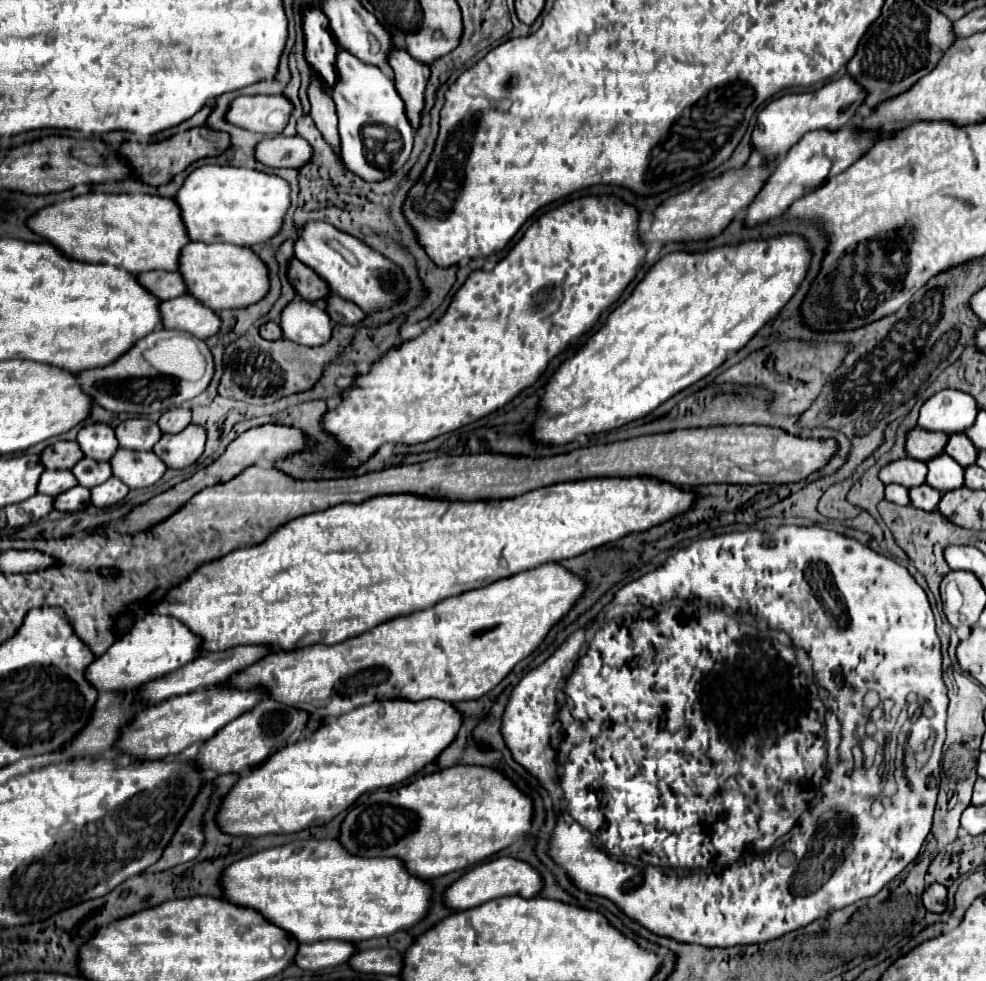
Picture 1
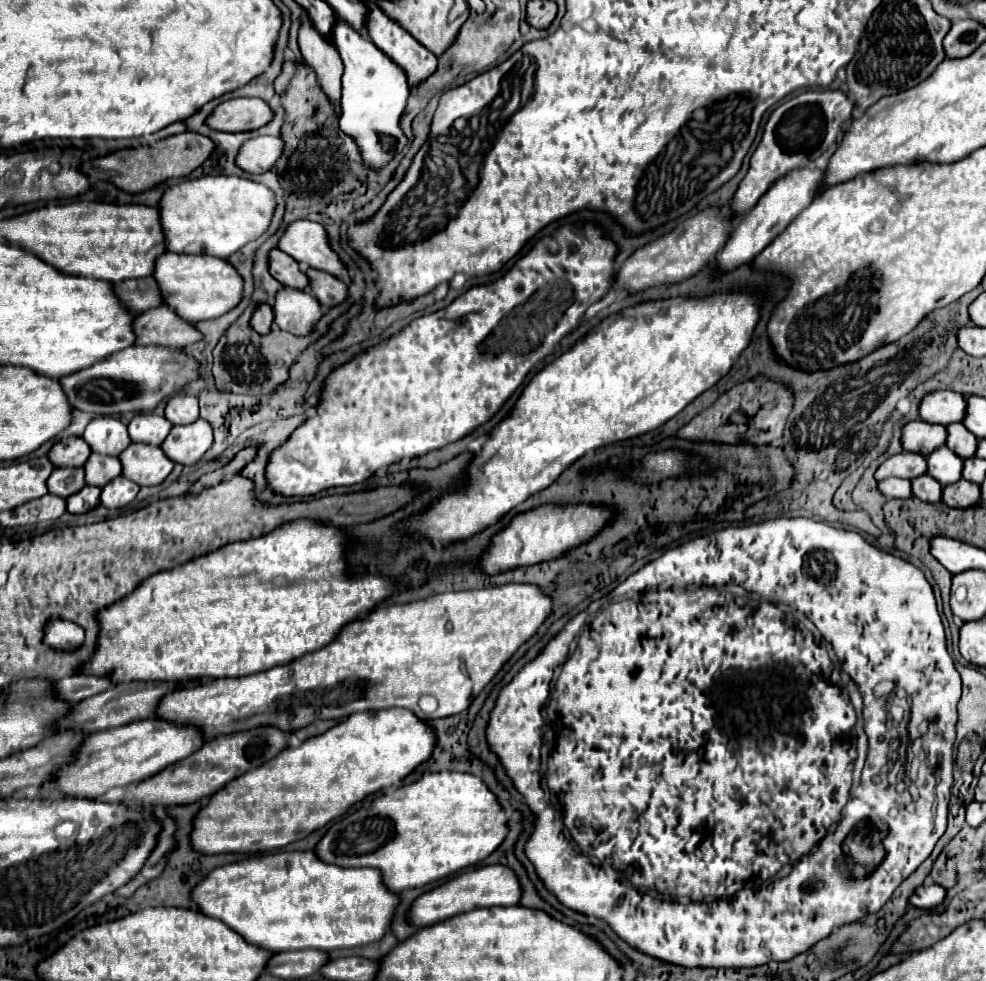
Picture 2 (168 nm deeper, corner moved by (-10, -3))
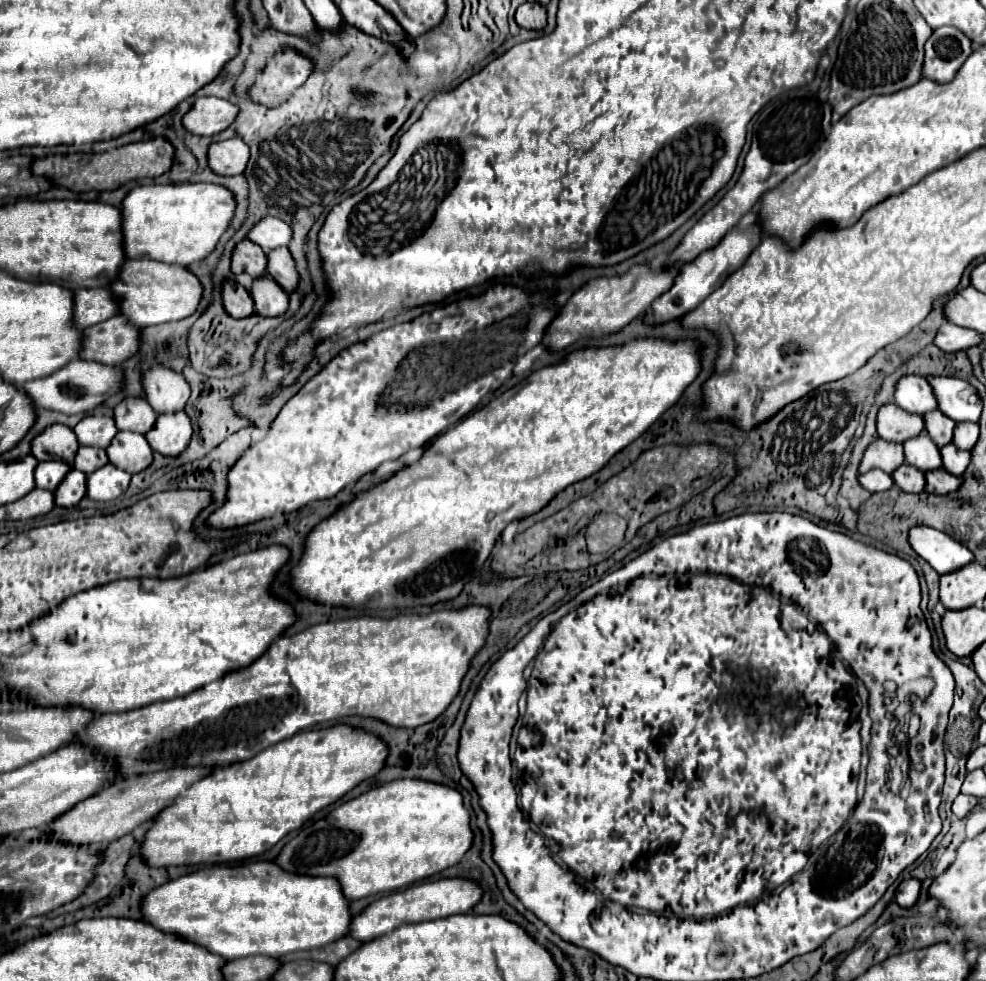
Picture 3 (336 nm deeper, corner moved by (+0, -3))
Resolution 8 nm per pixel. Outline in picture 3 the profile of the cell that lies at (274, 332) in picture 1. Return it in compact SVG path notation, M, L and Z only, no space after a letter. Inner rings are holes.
M228 277L222 283L222 303L224 303L224 311L234 319L252 315L252 297L248 295L248 289L244 289L232 277Z

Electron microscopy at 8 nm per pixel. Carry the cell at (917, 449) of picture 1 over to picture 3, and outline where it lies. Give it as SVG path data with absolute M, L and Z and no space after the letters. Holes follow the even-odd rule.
M886 403L876 413L876 431L878 437L904 443L904 439L916 437L924 431L924 419L916 413L908 413L894 403Z

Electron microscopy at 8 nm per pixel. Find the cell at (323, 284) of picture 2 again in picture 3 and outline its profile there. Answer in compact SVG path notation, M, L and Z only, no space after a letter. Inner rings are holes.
M278 247L278 249L272 249L266 253L268 257L268 265L266 265L266 271L272 279L276 279L276 283L292 293L294 287L296 287L296 281L298 281L298 275L294 271L294 259L292 255L288 253L286 247Z

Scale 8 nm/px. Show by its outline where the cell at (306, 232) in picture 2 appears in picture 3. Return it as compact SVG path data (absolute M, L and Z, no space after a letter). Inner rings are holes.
M262 217L248 233L248 239L258 243L264 251L270 251L276 247L288 247L290 237L292 237L290 225L274 217Z

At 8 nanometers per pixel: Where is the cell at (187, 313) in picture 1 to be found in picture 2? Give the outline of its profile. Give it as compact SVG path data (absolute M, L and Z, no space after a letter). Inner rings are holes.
M168 305L140 313L136 317L136 327L134 327L134 331L138 331L136 345L162 343L168 347L186 347L202 341L200 329L192 321L178 317L180 315L174 313L174 309L170 309Z

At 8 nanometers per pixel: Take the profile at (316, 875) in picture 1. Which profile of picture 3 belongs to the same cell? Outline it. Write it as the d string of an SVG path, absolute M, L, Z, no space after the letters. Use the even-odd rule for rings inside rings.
M254 861L238 867L212 865L188 873L176 881L152 889L142 901L140 911L144 919L164 933L178 935L180 939L194 941L214 955L228 959L240 959L250 955L280 957L292 951L306 951L324 947L346 935L350 925L348 901L340 891L340 885L332 877L308 877L288 875L272 861Z

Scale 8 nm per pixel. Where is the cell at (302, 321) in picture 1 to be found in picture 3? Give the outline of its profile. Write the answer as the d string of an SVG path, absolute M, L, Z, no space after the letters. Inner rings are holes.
M270 275L252 281L250 297L254 301L254 311L262 317L276 317L288 309L288 293Z

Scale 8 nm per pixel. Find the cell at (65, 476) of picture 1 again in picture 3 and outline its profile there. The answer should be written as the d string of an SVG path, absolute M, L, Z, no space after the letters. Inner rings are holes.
M56 461L38 463L38 467L34 471L36 487L44 487L44 489L54 491L68 471L70 471L70 465L66 465L66 463L56 463Z

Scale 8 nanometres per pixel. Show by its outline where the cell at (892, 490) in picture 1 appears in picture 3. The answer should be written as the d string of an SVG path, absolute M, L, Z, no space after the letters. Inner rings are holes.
M870 469L868 473L860 473L858 475L858 481L860 485L870 491L870 493L880 493L880 491L888 491L894 483L892 483L892 477L884 471L878 471L878 469Z

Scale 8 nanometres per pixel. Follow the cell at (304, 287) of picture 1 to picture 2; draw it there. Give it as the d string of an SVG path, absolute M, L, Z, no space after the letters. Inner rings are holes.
M280 249L270 251L270 273L284 285L300 291L310 289L310 277L298 269L298 261L294 261L290 255L282 253Z

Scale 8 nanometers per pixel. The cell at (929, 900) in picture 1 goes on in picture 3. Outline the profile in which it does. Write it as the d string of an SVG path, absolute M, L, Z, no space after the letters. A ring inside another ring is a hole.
M904 879L896 889L896 903L900 907L912 907L920 895L920 881L918 879Z

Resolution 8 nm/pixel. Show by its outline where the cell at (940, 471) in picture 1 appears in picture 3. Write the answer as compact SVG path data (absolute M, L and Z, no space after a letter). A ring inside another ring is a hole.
M926 431L904 441L904 457L906 463L918 467L920 471L932 471L936 467L942 467L940 451Z

